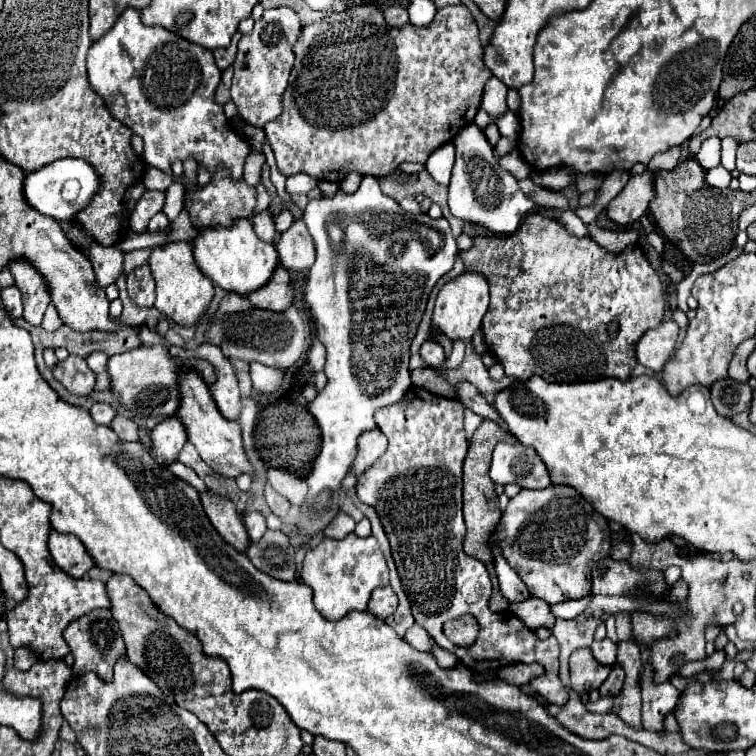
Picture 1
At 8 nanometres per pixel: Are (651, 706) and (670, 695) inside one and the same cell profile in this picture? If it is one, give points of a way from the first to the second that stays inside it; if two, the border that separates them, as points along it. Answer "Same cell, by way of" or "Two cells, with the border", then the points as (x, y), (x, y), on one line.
Same cell, by way of (660, 703)

